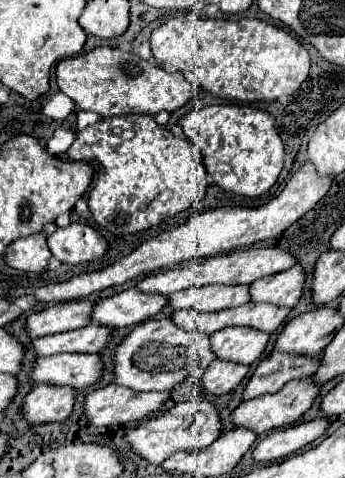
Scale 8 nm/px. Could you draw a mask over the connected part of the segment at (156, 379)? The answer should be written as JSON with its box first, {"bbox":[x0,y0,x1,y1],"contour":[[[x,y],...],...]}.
{"bbox":[114,318,198,392],"contour":[[[150,318],[138,324],[124,340],[114,348],[114,384],[126,386],[134,392],[170,390],[174,384],[198,370],[196,344],[190,332],[178,328],[170,318]]]}

